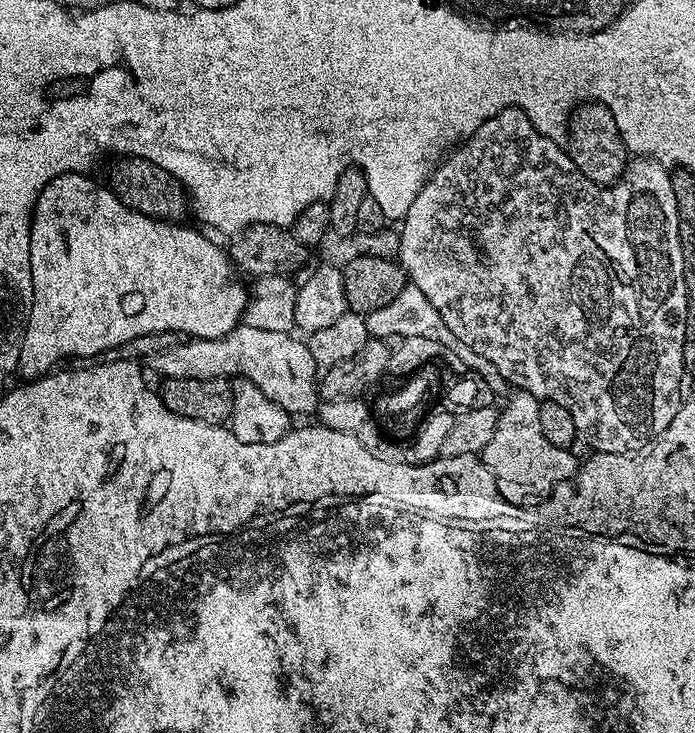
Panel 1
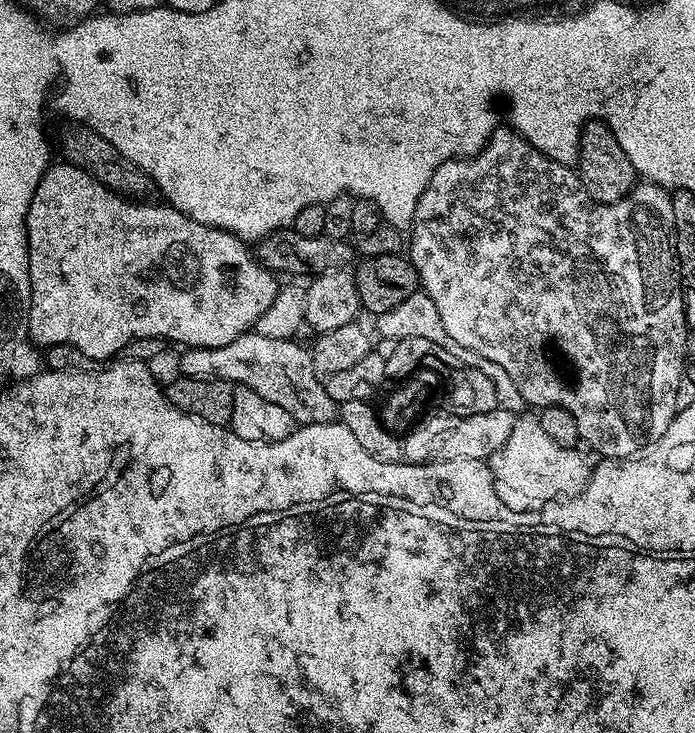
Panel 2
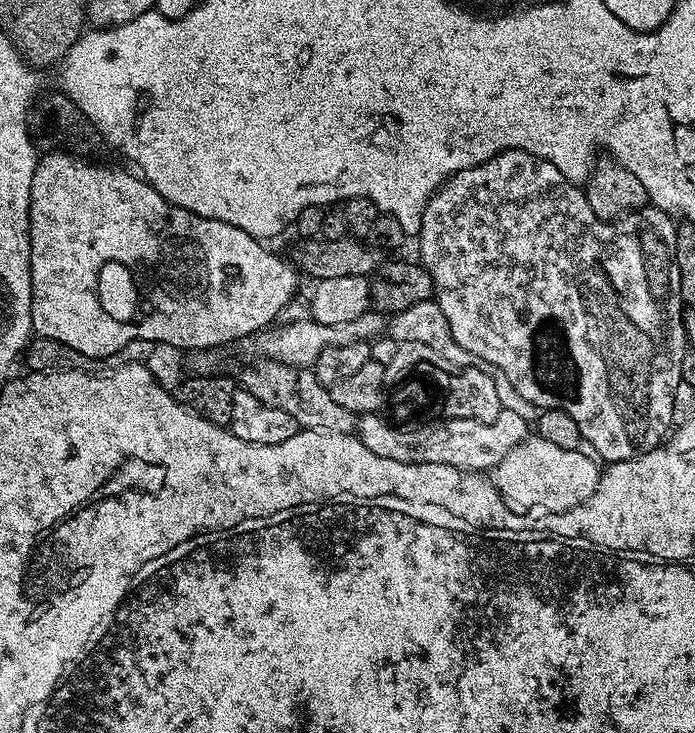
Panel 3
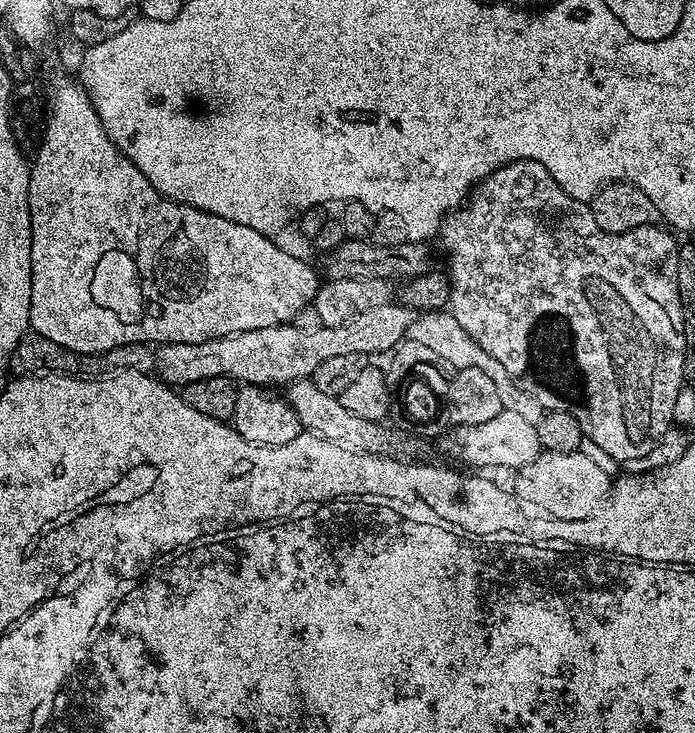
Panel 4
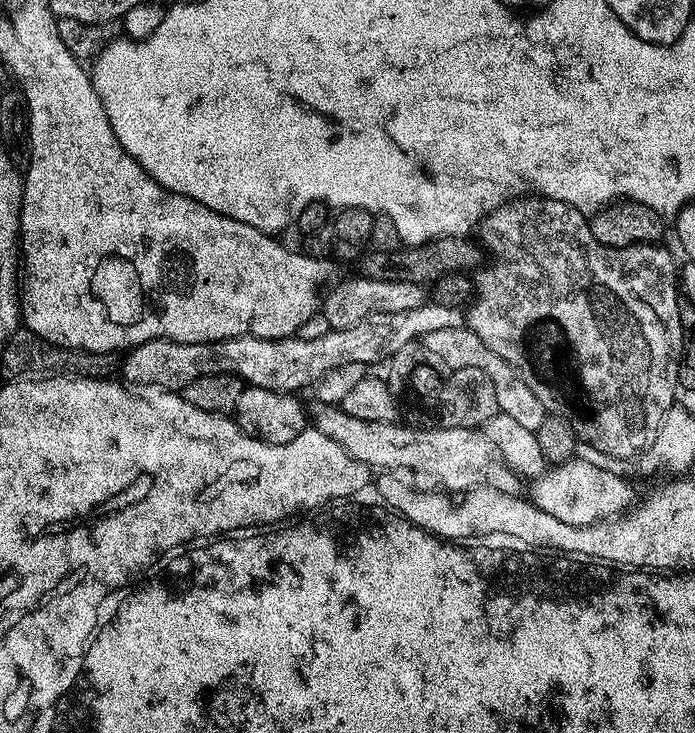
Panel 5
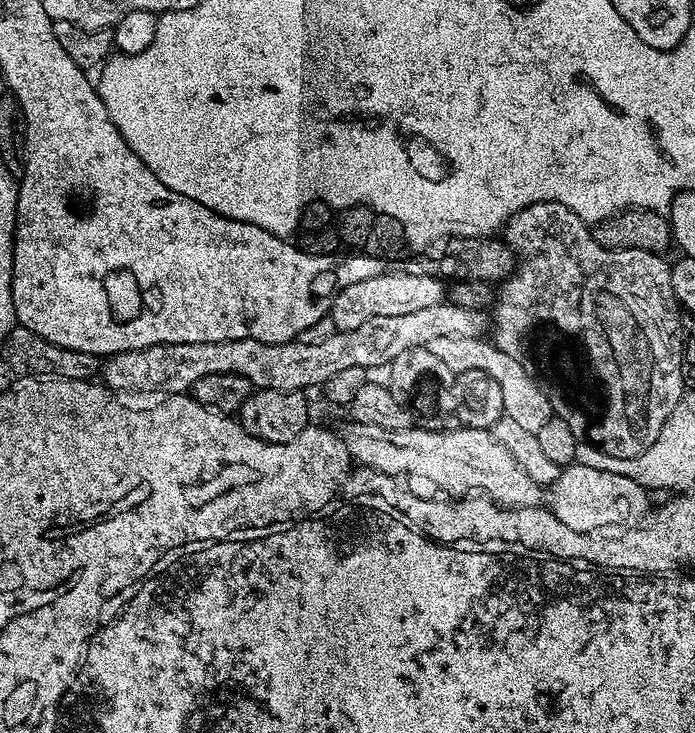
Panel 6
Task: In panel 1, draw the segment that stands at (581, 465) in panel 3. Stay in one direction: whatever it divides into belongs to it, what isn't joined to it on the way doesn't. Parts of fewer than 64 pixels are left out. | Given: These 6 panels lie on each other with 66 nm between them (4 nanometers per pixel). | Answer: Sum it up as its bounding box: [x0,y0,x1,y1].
[482,390,578,502]

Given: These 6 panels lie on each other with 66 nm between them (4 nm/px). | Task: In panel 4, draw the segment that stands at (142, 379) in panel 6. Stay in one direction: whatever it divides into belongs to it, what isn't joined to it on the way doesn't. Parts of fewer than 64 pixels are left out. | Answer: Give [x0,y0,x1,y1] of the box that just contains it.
[155,302,414,386]

